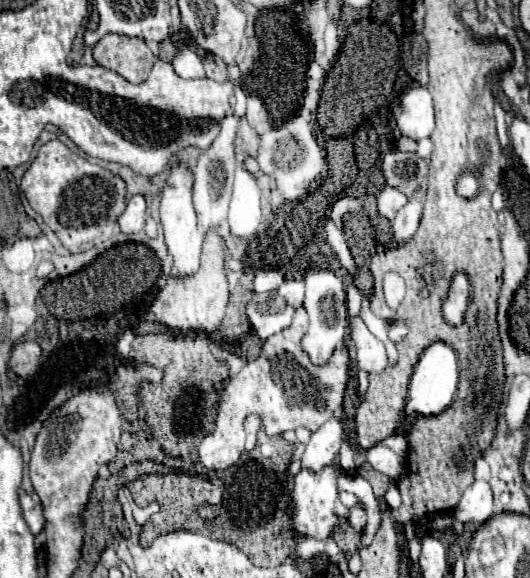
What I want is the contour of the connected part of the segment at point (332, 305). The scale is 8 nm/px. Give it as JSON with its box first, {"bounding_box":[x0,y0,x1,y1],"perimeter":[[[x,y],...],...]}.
{"bounding_box":[302,268,348,366],"perimeter":[[[312,268],[306,274],[306,298],[304,308],[310,316],[310,326],[302,338],[302,350],[308,354],[310,362],[314,366],[324,366],[336,346],[344,342],[346,330],[348,330],[348,310],[346,310],[346,292],[342,278],[338,278],[332,270],[326,268]]]}

